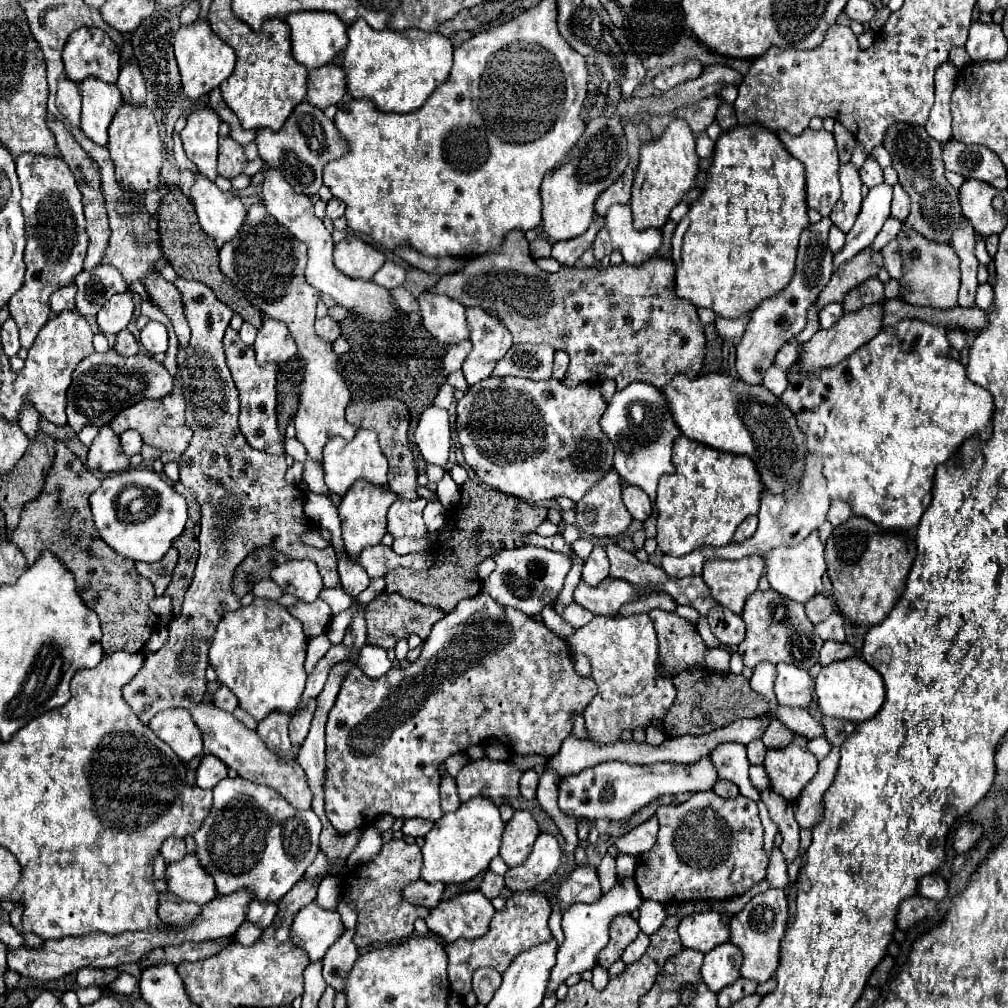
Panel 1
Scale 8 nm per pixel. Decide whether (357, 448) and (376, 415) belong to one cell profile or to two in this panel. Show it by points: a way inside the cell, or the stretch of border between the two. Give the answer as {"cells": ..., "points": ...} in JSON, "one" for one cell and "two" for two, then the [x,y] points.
{"cells":"two","points":[[357,428],[373,429],[374,431],[376,431],[382,453],[386,456],[386,459],[389,463],[387,484]]}

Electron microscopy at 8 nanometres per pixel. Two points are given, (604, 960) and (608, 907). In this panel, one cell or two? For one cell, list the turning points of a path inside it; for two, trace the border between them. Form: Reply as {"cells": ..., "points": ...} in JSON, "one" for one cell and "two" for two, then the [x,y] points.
{"cells":"two","points":[[599,964],[598,955],[610,942],[612,921],[615,918],[619,918],[619,916],[632,916]]}

